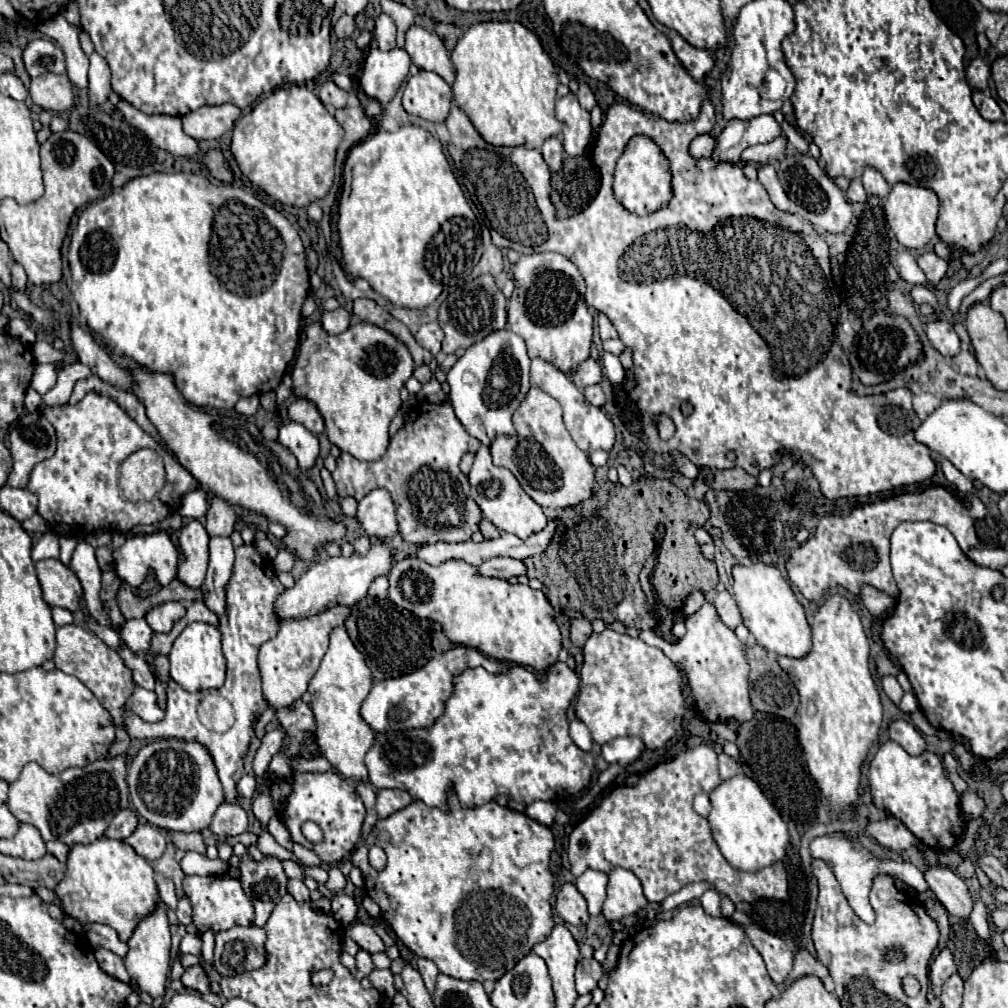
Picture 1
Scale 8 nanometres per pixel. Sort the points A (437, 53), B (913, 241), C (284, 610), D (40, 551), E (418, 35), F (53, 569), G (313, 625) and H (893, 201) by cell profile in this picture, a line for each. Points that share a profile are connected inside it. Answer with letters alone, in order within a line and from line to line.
A E
B H
C
D
F
G

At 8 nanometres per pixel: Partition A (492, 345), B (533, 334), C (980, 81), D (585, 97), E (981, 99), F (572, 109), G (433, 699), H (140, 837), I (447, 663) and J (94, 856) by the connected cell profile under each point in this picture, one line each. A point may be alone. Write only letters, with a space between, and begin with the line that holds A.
A
B
C
D
E
F
G I
H
J

